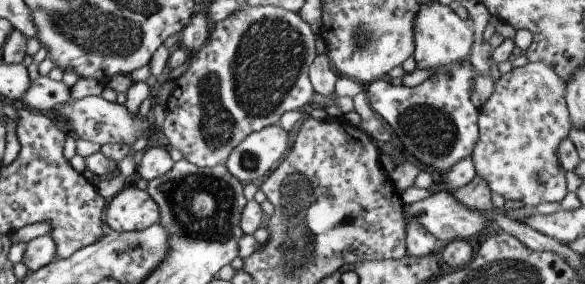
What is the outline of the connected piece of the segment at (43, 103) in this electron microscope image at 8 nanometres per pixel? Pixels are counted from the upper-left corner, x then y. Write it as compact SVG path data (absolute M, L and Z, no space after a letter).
M42 76L32 81L32 86L22 96L25 107L32 110L55 110L59 105L66 104L71 97L71 89L64 81L56 81Z

